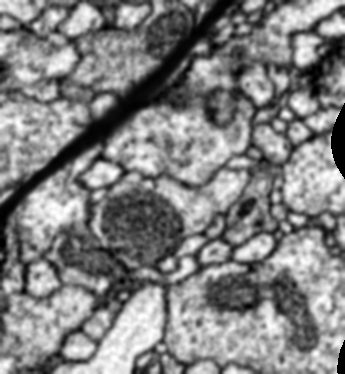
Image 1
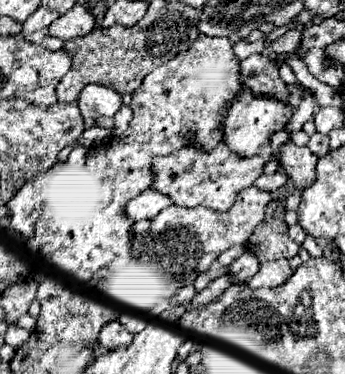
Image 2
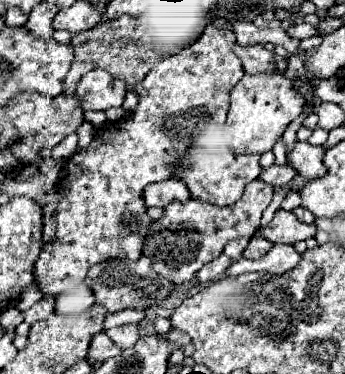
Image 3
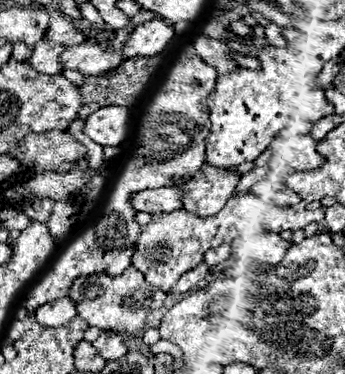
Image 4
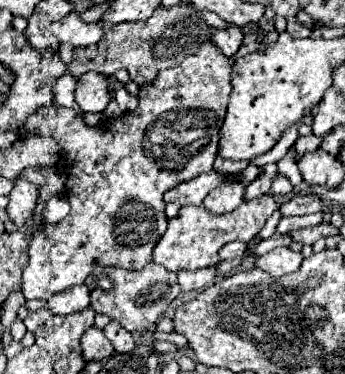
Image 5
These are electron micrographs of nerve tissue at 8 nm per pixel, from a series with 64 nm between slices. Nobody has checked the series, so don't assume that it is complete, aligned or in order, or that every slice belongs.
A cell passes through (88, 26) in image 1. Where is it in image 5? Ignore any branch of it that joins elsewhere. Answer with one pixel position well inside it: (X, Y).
(71, 29)

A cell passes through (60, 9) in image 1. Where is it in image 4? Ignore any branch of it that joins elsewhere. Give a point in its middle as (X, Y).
(45, 58)

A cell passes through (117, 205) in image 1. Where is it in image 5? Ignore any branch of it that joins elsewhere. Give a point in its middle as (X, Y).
(193, 240)

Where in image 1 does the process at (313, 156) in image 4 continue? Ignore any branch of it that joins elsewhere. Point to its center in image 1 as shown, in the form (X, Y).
(277, 148)

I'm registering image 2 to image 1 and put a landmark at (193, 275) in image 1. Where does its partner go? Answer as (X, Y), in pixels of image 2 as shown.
(215, 302)

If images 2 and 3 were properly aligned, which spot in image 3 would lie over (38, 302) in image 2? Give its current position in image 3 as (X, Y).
(26, 326)

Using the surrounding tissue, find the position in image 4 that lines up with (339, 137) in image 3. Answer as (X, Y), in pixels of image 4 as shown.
(328, 126)

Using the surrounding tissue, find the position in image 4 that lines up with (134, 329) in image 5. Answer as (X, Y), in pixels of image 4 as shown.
(123, 340)

